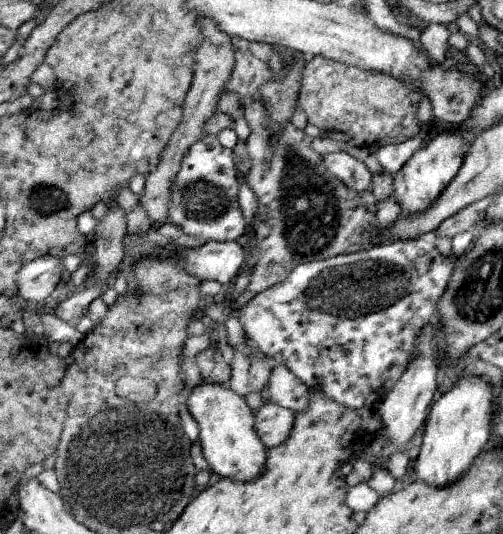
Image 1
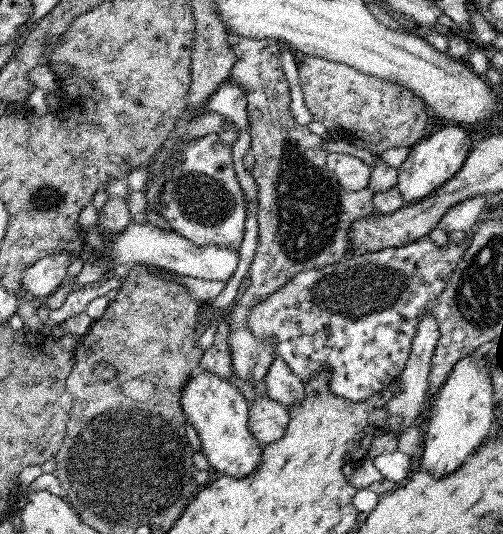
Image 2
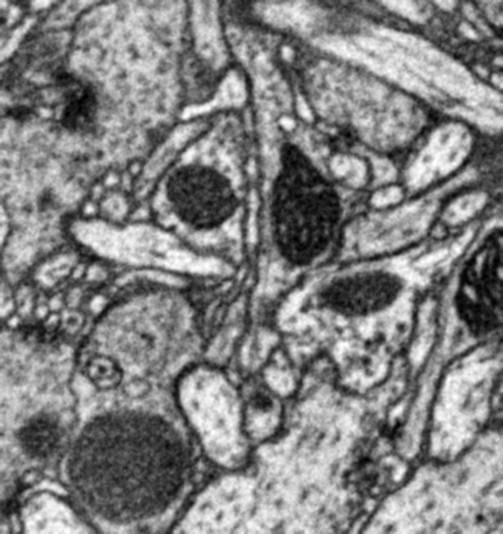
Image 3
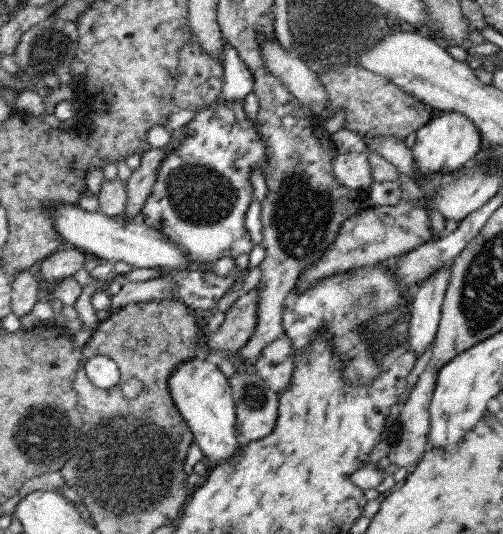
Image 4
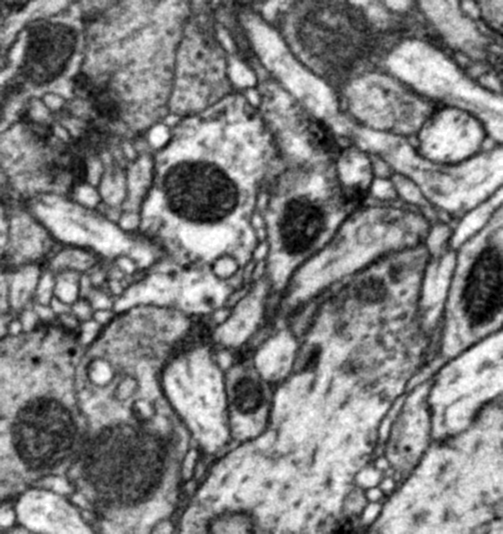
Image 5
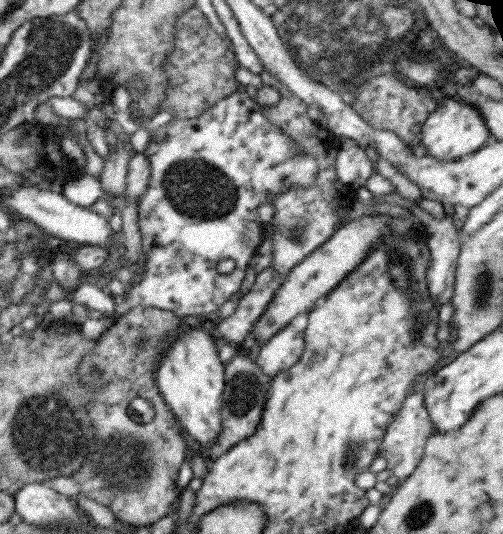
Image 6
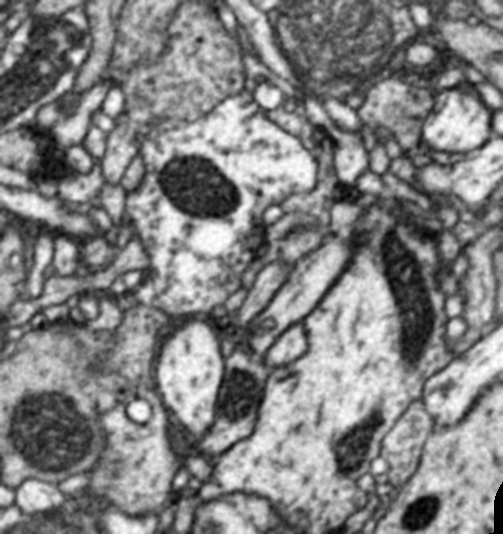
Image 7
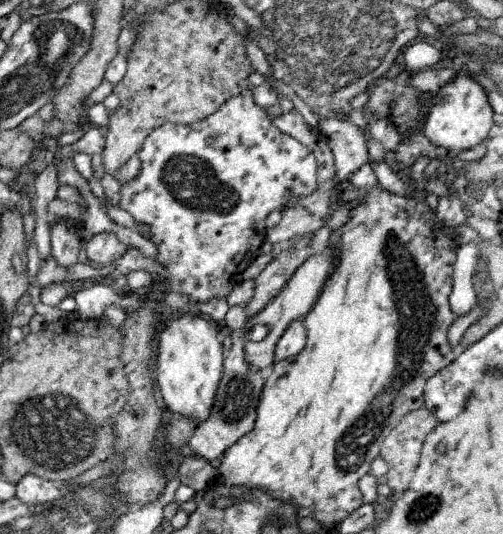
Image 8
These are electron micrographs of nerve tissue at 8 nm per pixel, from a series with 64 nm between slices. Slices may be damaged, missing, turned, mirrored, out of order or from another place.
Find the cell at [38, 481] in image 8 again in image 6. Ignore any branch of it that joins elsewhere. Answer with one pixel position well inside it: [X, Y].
[37, 504]

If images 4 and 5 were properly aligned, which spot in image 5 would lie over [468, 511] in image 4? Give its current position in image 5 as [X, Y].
[468, 511]

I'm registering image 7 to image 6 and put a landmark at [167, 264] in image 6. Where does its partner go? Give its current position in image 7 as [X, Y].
[167, 264]

